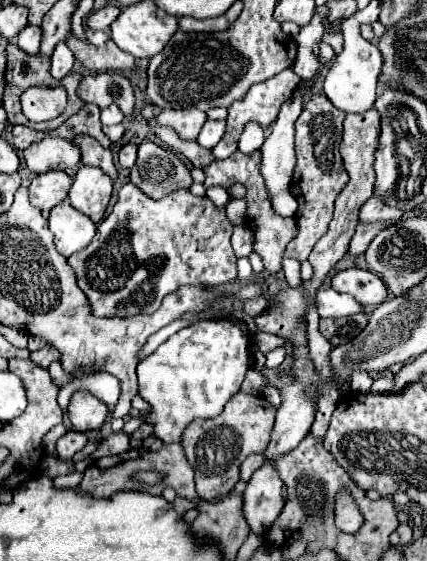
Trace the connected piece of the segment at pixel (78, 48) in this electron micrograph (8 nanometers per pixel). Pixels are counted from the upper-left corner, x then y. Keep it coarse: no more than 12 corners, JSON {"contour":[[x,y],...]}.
{"contour":[[73,36],[67,46],[89,70],[131,70],[133,56],[111,40],[97,48]]}

